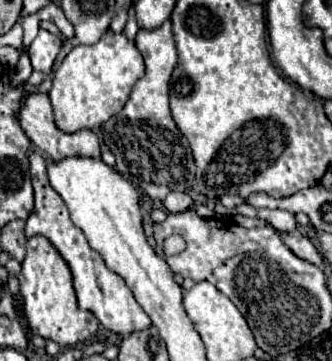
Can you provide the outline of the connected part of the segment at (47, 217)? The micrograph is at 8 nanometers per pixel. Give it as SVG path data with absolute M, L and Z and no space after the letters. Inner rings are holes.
M31 152L29 162L31 162L31 178L33 178L33 186L35 186L35 208L27 218L25 236L29 238L31 234L43 234L45 238L49 238L49 242L59 250L59 254L65 258L65 262L69 264L69 268L73 272L73 286L77 292L79 306L83 310L93 312L95 318L107 330L111 330L115 334L131 334L133 330L147 330L151 326L151 318L145 314L145 310L133 298L133 292L127 288L125 280L119 274L115 274L113 270L109 270L105 266L105 260L101 258L101 254L97 254L89 246L83 230L71 222L65 202L51 188L49 176L47 176L47 160L39 152Z

